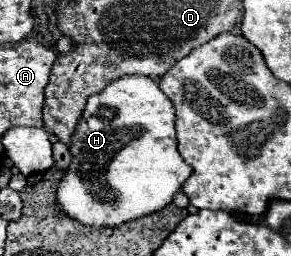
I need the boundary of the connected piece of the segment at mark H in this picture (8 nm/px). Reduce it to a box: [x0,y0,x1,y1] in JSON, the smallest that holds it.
[56,76,192,228]

